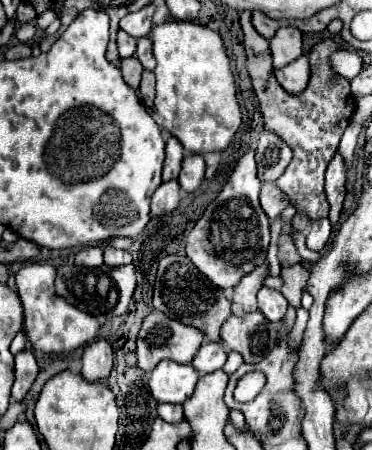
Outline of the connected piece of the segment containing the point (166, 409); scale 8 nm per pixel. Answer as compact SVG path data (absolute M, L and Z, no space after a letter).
M163 403L157 408L158 416L164 421L172 424L183 420L183 408L181 404Z

